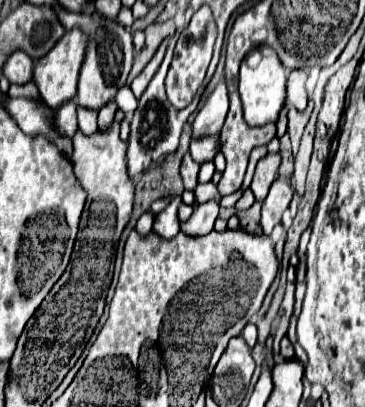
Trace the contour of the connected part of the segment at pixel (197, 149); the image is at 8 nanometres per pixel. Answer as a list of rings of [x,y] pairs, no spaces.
[[[210,135],[210,137],[204,137],[204,139],[192,139],[190,141],[190,153],[192,153],[192,159],[196,163],[212,161],[214,155],[218,153],[218,141],[216,141],[216,137]]]

